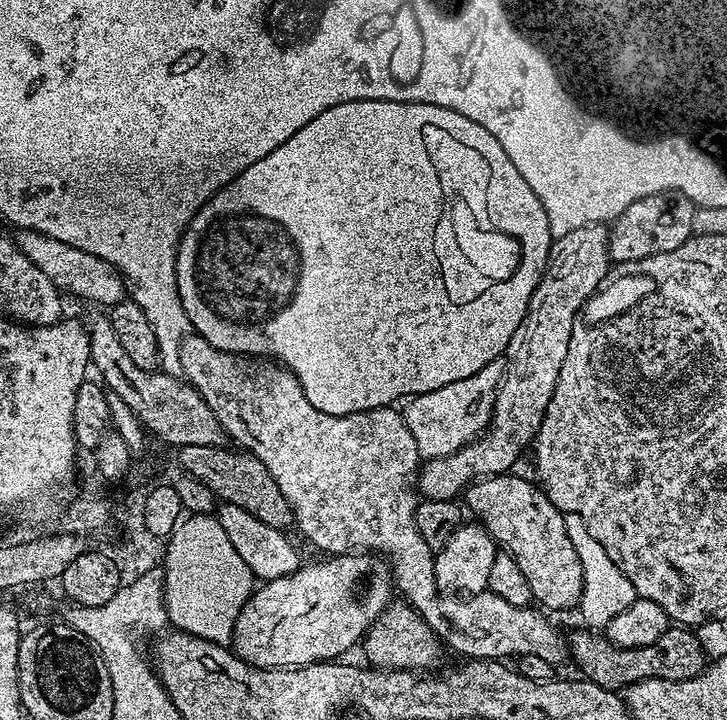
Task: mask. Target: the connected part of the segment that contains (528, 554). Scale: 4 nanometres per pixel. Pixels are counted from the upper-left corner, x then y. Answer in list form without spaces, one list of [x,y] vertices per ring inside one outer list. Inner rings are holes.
[[[516,475],[485,476],[482,480],[476,480],[473,484],[469,484],[463,493],[463,503],[466,508],[466,503],[468,503],[469,510],[476,515],[473,517],[484,525],[493,540],[497,542],[508,540],[506,550],[512,555],[514,562],[518,562],[518,570],[522,570],[526,582],[530,582],[533,601],[541,609],[553,608],[556,612],[562,611],[563,608],[575,609],[580,603],[584,579],[582,578],[582,562],[578,562],[578,550],[574,550],[574,542],[570,542],[566,534],[565,513],[560,512],[549,502],[548,493],[539,483],[531,484],[530,481]]]

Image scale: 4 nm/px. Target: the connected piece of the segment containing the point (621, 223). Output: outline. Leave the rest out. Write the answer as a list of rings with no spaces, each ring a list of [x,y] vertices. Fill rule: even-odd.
[[[655,192],[646,198],[638,198],[626,206],[621,216],[610,224],[608,255],[617,265],[624,262],[638,262],[670,250],[678,250],[692,237],[694,214],[697,205],[680,192]]]

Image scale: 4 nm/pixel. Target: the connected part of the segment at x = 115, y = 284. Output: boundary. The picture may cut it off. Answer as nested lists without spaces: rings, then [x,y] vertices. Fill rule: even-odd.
[[[29,228],[17,231],[14,239],[16,245],[54,282],[61,293],[73,292],[84,300],[89,300],[92,306],[111,306],[117,304],[126,296],[126,281],[120,274],[120,269],[115,268],[110,262],[98,258],[94,254],[86,254],[86,250],[78,250],[78,246],[70,246],[67,242],[58,242],[58,238],[50,238],[41,232]]]

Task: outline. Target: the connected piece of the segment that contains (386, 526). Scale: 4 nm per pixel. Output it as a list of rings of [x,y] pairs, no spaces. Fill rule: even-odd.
[[[195,334],[185,335],[182,346],[180,347],[180,361],[182,362],[183,379],[191,384],[192,387],[198,389],[204,401],[210,406],[210,410],[214,410],[218,422],[225,430],[227,439],[229,441],[237,440],[237,442],[232,442],[239,445],[241,449],[251,452],[253,456],[257,456],[262,462],[262,466],[266,466],[266,470],[270,470],[274,482],[278,482],[278,490],[282,490],[282,494],[290,502],[295,523],[297,525],[300,523],[300,528],[304,531],[305,538],[308,539],[314,547],[321,548],[324,554],[371,552],[387,558],[390,561],[390,567],[394,573],[395,591],[399,593],[399,595],[401,592],[401,594],[404,595],[401,597],[416,609],[416,613],[434,629],[441,641],[443,641],[447,647],[449,644],[454,651],[461,652],[461,657],[469,660],[503,661],[505,658],[508,658],[504,656],[519,658],[526,654],[538,654],[538,658],[542,658],[545,662],[550,662],[554,666],[560,666],[560,663],[562,663],[564,659],[566,661],[569,659],[569,641],[566,639],[566,636],[563,636],[563,634],[544,617],[547,615],[545,615],[543,611],[537,610],[532,606],[526,608],[513,606],[511,602],[506,602],[502,598],[498,598],[498,594],[494,594],[487,590],[469,595],[467,598],[460,594],[445,594],[440,585],[436,583],[436,557],[434,555],[434,549],[430,546],[426,546],[426,538],[422,538],[422,534],[418,534],[418,526],[416,525],[418,492],[414,487],[414,477],[421,467],[422,458],[418,454],[418,445],[414,442],[414,434],[410,434],[410,426],[406,426],[403,415],[401,415],[395,407],[371,408],[370,410],[362,410],[361,412],[346,414],[345,416],[322,414],[322,410],[314,410],[314,406],[310,406],[310,398],[306,398],[306,394],[302,390],[298,378],[288,368],[284,367],[283,364],[272,358],[241,356],[238,352],[218,350],[214,346],[210,346],[210,342],[206,342],[206,338],[202,338]]]

